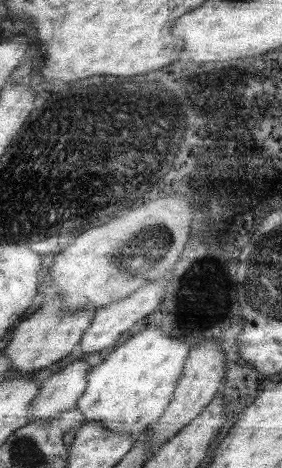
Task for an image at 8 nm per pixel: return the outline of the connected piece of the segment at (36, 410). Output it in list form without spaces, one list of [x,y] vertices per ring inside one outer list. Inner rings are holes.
[[[74,357],[71,366],[51,375],[45,380],[43,391],[33,401],[31,420],[51,420],[61,412],[71,410],[87,388],[90,365],[87,357]]]

